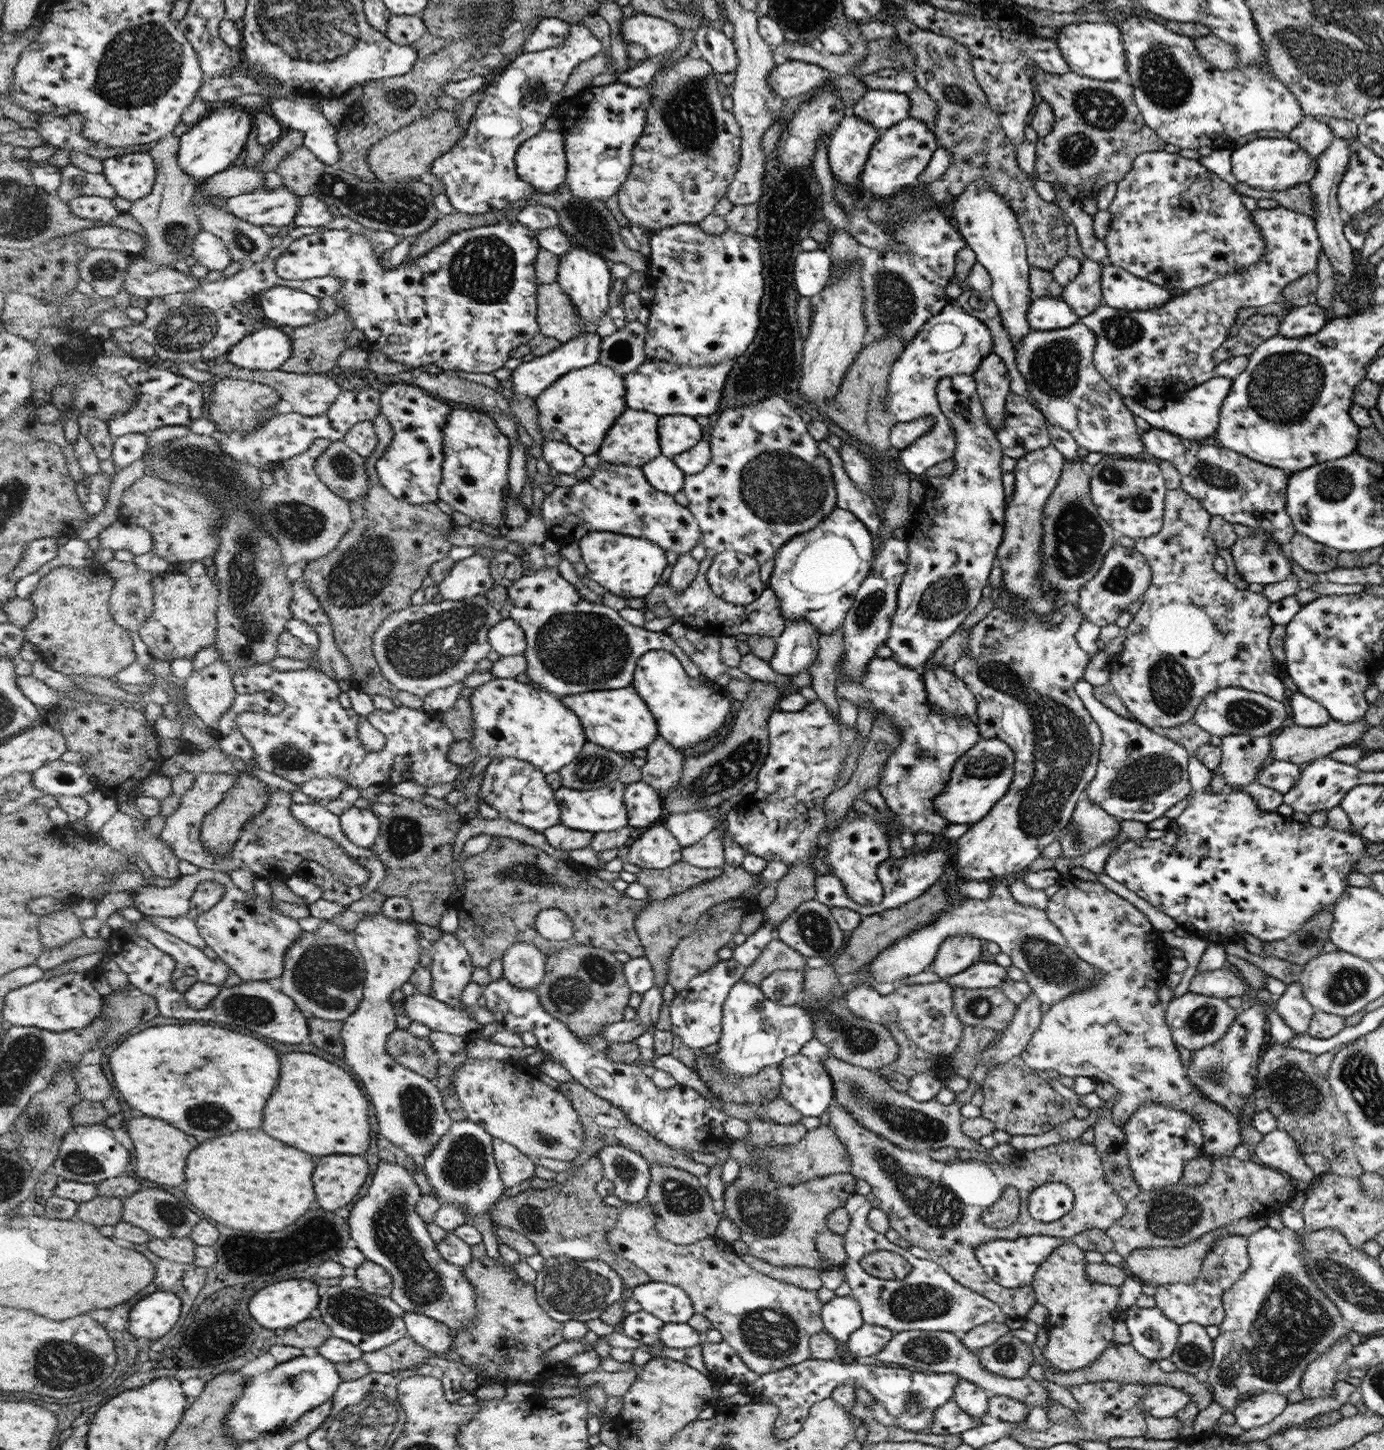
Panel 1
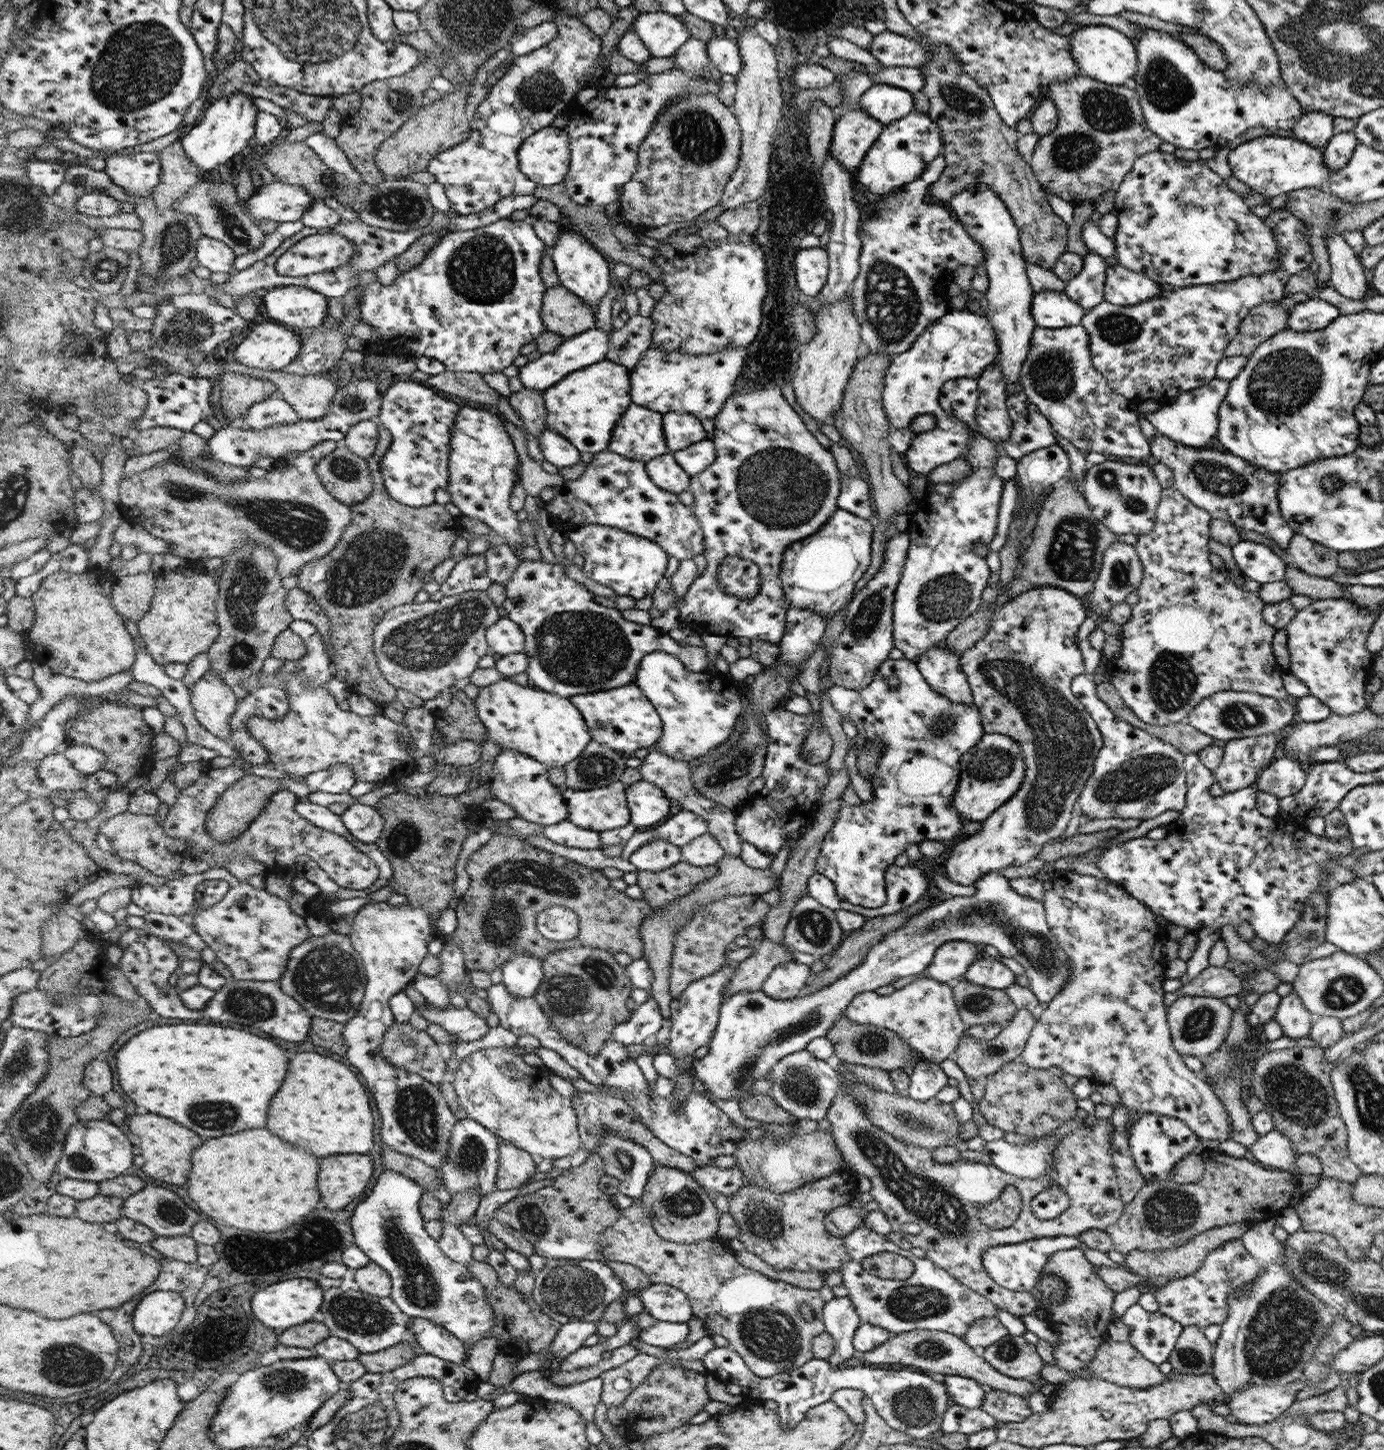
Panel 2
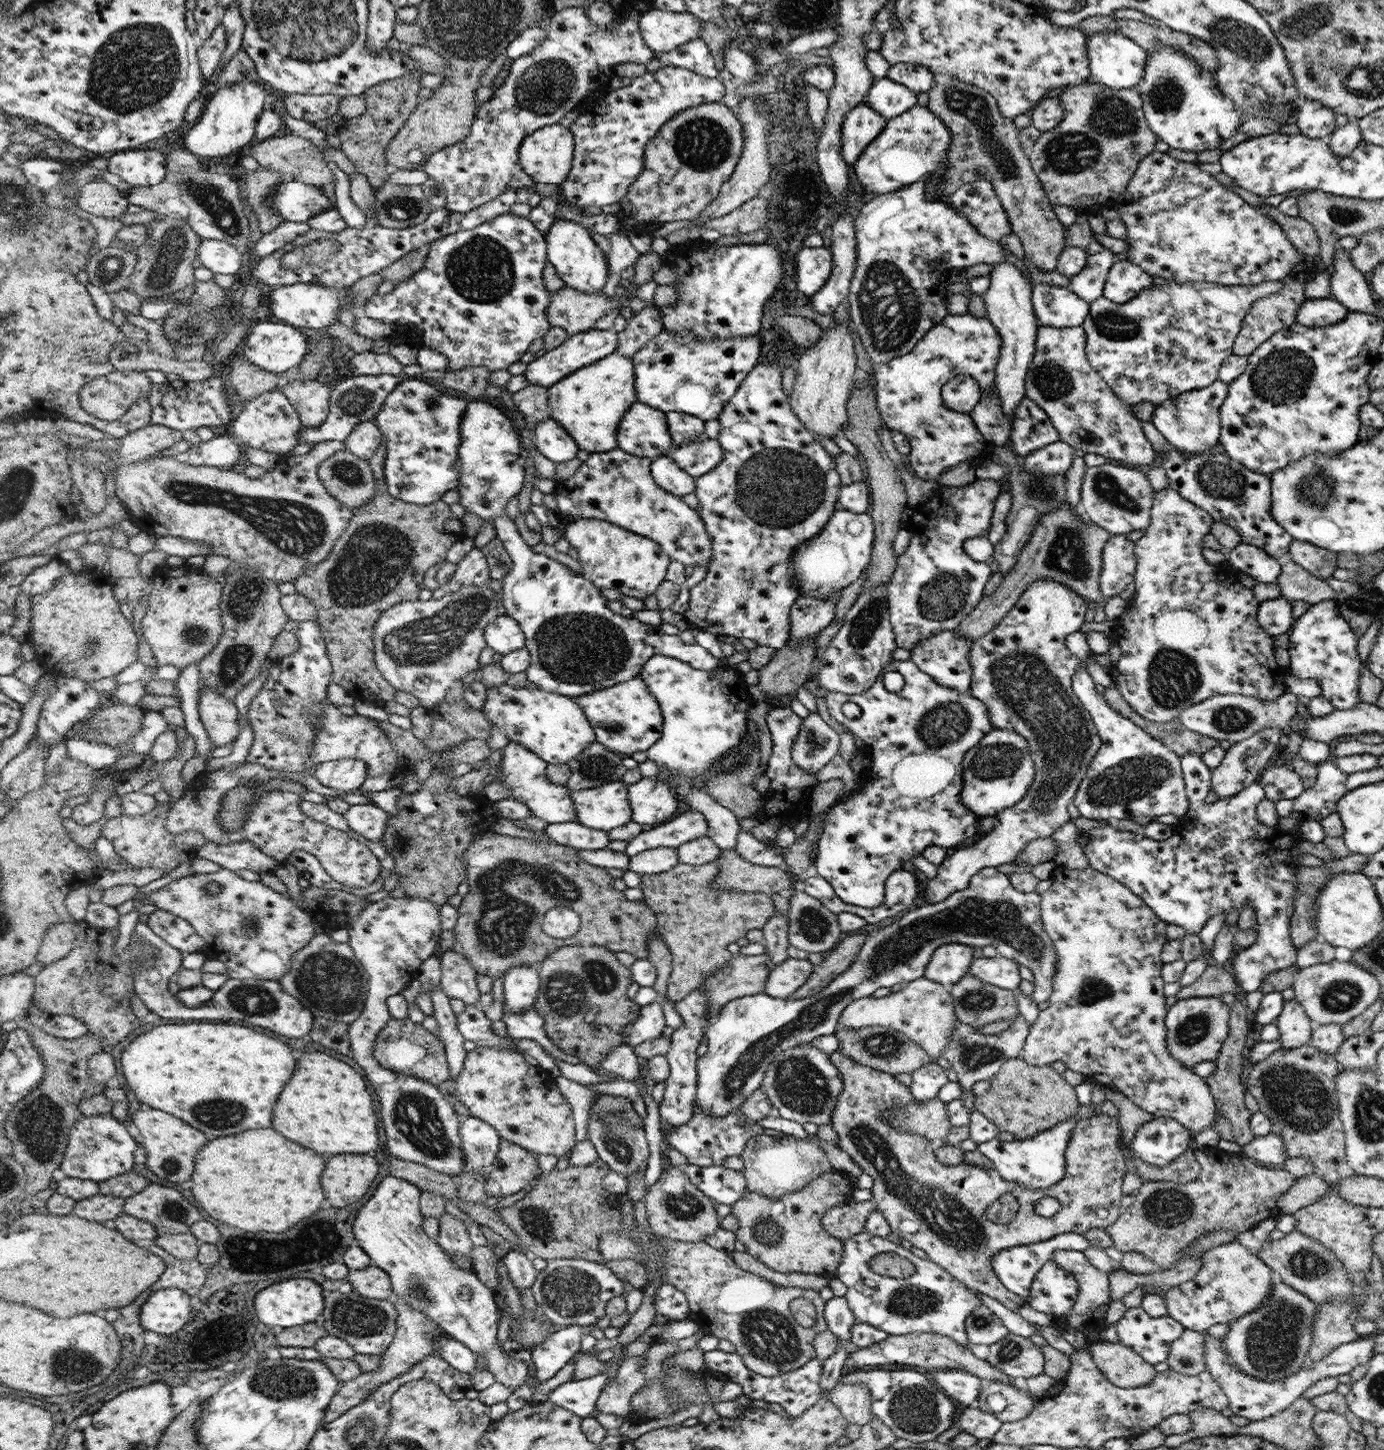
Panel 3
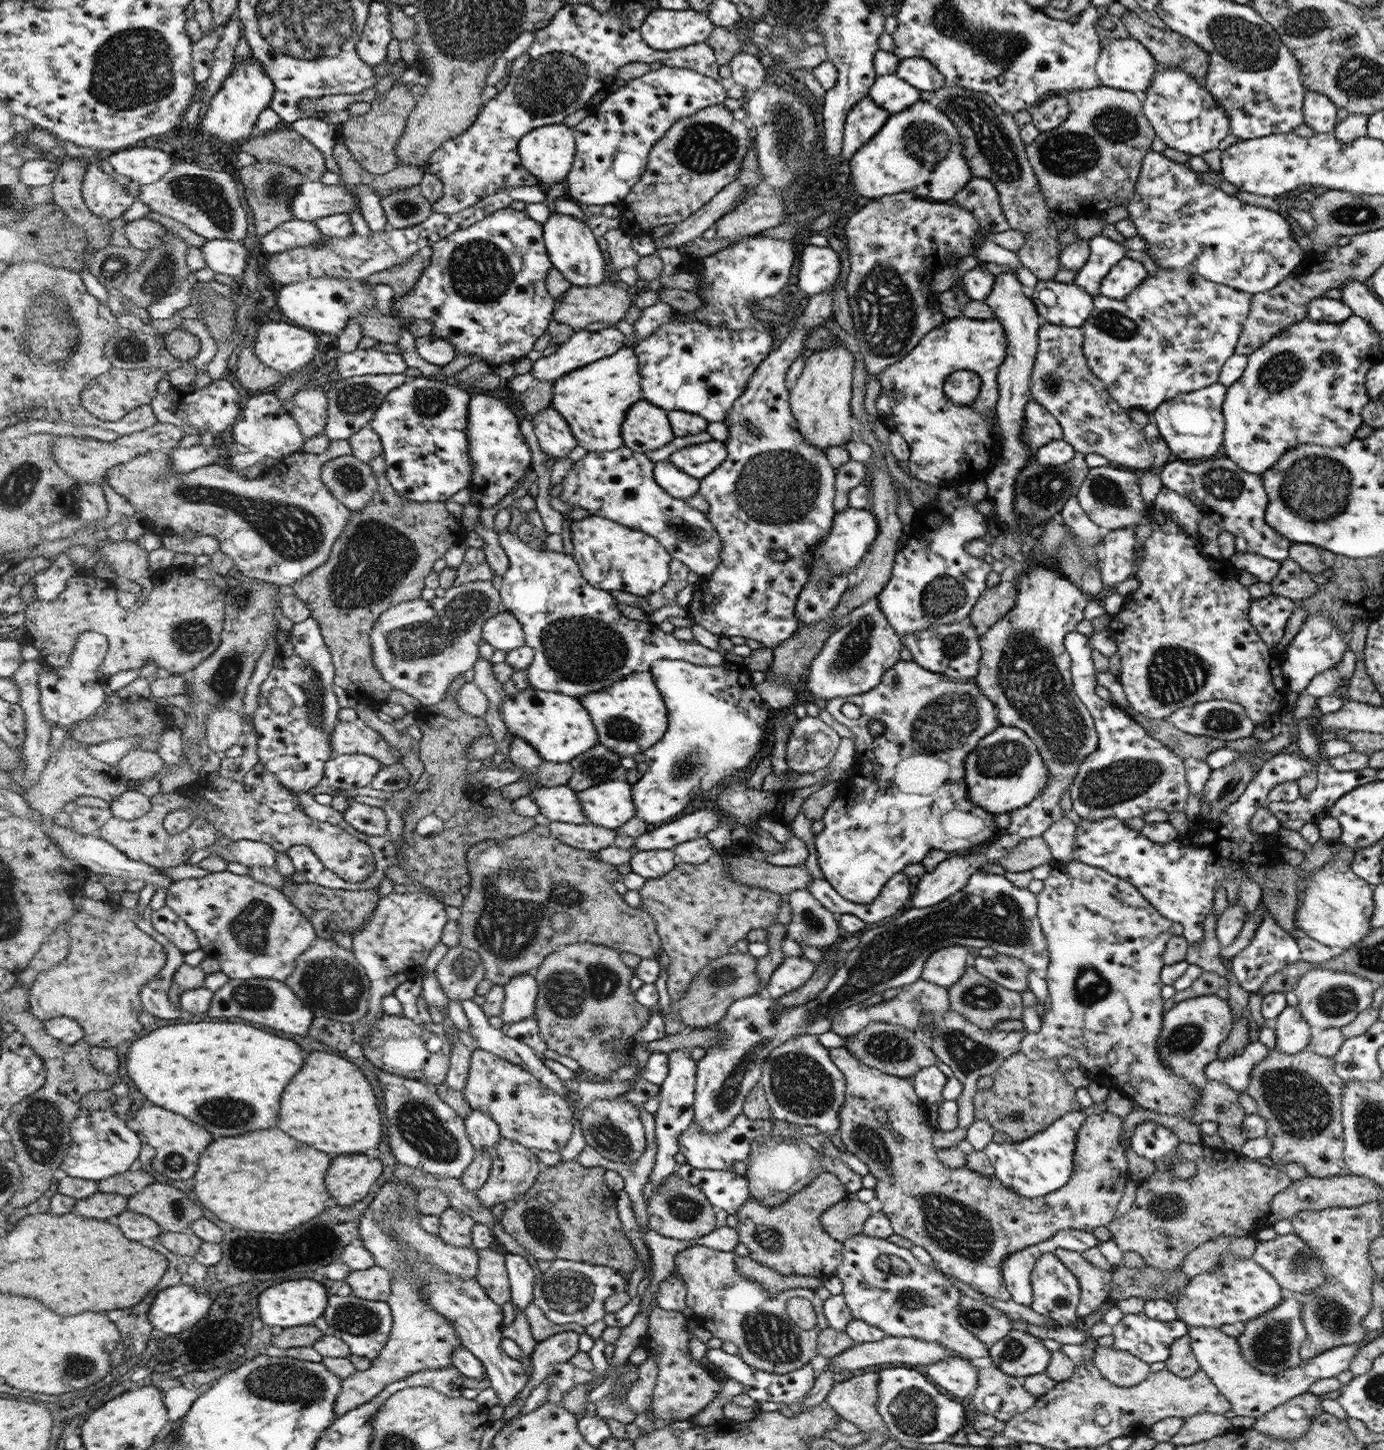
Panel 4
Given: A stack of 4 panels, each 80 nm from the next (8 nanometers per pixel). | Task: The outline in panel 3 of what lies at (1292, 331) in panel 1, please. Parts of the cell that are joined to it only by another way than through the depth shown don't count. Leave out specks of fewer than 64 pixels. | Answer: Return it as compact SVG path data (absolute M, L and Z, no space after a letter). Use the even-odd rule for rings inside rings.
M1331 298L1306 299L1300 306L1295 322L1302 326L1330 326L1341 322L1350 311Z

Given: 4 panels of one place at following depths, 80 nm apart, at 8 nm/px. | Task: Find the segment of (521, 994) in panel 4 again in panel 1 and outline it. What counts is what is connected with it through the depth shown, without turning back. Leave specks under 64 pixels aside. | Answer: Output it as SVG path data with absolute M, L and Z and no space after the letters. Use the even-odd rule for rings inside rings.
M516 943L508 948L501 960L503 976L514 986L521 989L536 989L542 984L546 956L536 945Z

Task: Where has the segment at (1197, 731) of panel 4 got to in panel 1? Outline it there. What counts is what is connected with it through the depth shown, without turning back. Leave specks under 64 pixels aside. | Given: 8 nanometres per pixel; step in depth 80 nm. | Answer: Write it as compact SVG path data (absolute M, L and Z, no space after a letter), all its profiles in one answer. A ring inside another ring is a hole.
M1228 686L1228 688L1220 688L1206 694L1198 709L1195 710L1192 721L1211 736L1222 738L1228 735L1243 734L1259 737L1269 735L1278 728L1284 728L1284 721L1288 717L1288 710L1282 702L1268 698L1262 693Z

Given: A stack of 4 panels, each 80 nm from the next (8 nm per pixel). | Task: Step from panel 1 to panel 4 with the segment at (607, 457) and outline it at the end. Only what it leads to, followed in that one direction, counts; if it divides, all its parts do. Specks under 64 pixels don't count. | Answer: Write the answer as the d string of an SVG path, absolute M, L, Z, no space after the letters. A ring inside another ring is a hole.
M644 399L635 403L636 406L631 406L632 414L628 414L628 422L623 422L624 447L630 448L630 450L634 450L640 454L646 454L650 450L658 450L672 442L675 438L675 433L672 430L667 410Z

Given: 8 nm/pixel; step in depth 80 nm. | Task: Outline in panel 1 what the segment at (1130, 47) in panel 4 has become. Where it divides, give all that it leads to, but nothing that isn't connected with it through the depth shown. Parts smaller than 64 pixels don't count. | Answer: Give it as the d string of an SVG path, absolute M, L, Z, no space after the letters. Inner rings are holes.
M1071 23L1061 26L1058 45L1071 67L1071 72L1101 81L1115 81L1128 72L1128 58L1118 25L1112 23Z

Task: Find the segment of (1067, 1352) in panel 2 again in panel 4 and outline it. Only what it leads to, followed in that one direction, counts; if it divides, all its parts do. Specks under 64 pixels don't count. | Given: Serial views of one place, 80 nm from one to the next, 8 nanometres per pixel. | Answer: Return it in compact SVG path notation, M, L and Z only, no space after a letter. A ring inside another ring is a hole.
M1058 1248L1056 1257L1076 1276L1081 1290L1079 1305L1076 1307L1078 1319L1092 1314L1101 1304L1110 1300L1112 1273L1092 1266L1083 1256L1073 1250Z

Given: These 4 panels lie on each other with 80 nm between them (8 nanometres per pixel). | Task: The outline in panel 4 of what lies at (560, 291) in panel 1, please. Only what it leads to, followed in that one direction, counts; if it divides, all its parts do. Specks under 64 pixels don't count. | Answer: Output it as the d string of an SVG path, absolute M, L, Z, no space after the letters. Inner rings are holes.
M605 282L598 286L572 285L562 296L560 305L556 306L556 312L552 314L552 318L555 318L556 322L571 326L575 332L578 332L586 330L588 324L592 324L592 322L606 322L610 326L614 326L626 316L632 306L633 302L628 292L612 285L612 282Z

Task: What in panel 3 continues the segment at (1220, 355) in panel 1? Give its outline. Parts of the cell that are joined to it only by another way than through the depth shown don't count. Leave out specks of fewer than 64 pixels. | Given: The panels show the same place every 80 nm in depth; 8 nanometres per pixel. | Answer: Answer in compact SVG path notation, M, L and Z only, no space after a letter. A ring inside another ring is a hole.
M1289 281L1283 283L1283 287L1275 295L1268 295L1252 304L1248 314L1246 314L1242 323L1240 332L1233 344L1232 355L1244 356L1252 354L1264 341L1267 341L1274 333L1283 328L1293 326L1295 316L1300 306L1306 300L1306 291L1304 291L1306 281Z

